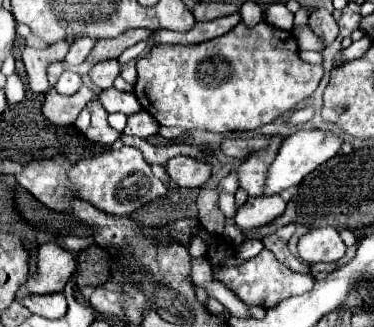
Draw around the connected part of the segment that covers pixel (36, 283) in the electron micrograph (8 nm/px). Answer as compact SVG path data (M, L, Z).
M49 240L39 246L37 274L29 276L29 294L61 292L73 272L75 272L73 254L59 242Z

